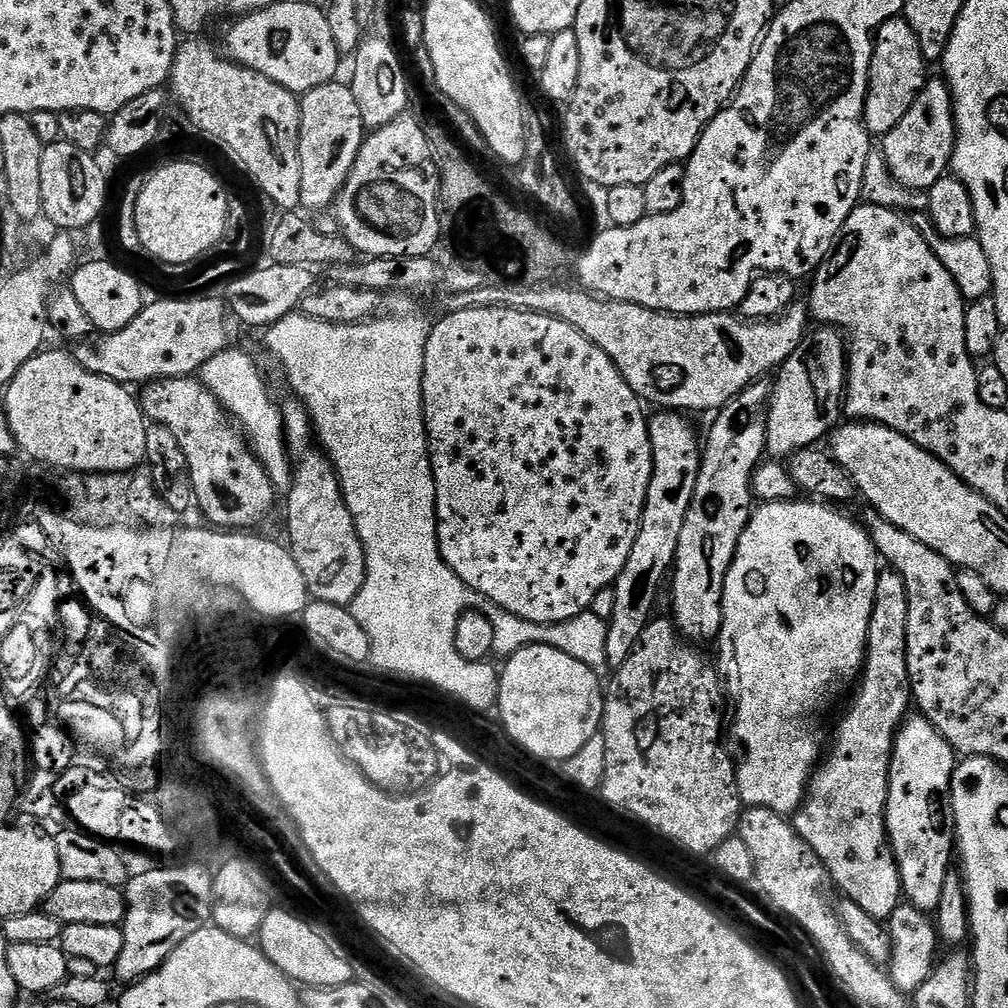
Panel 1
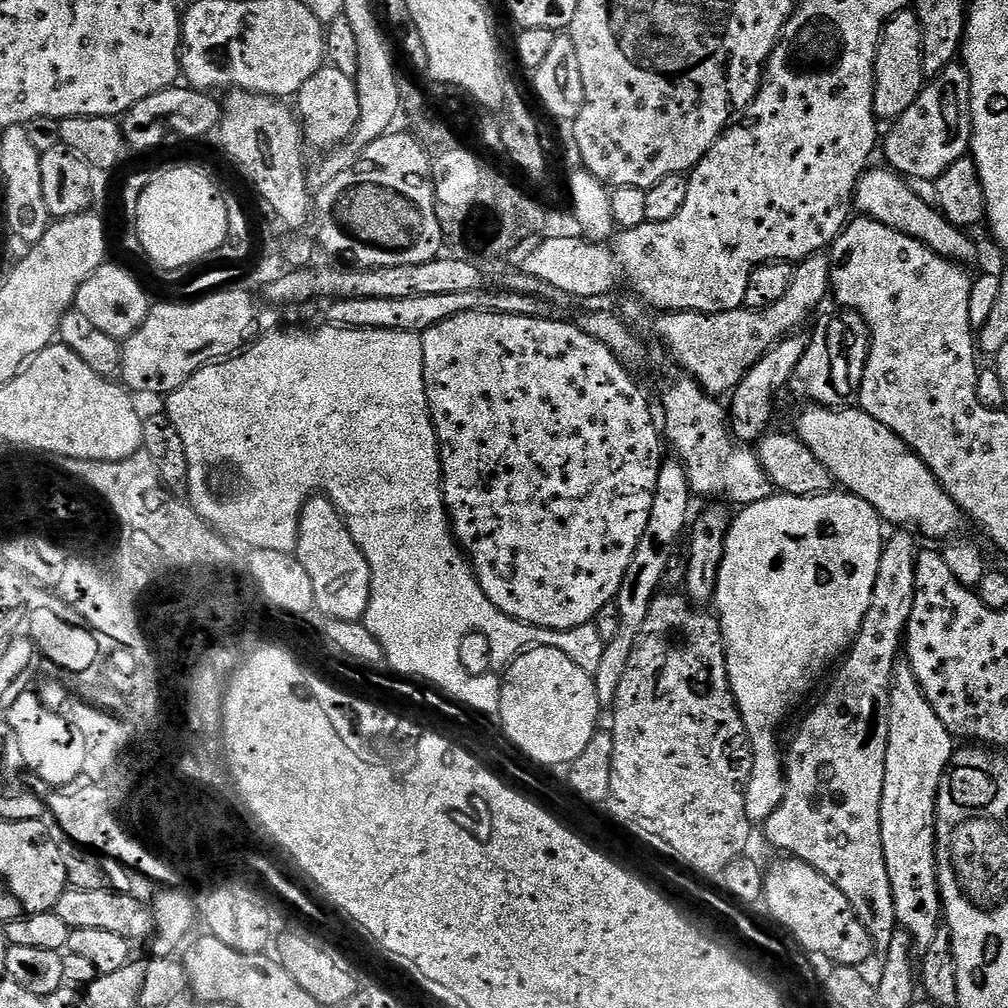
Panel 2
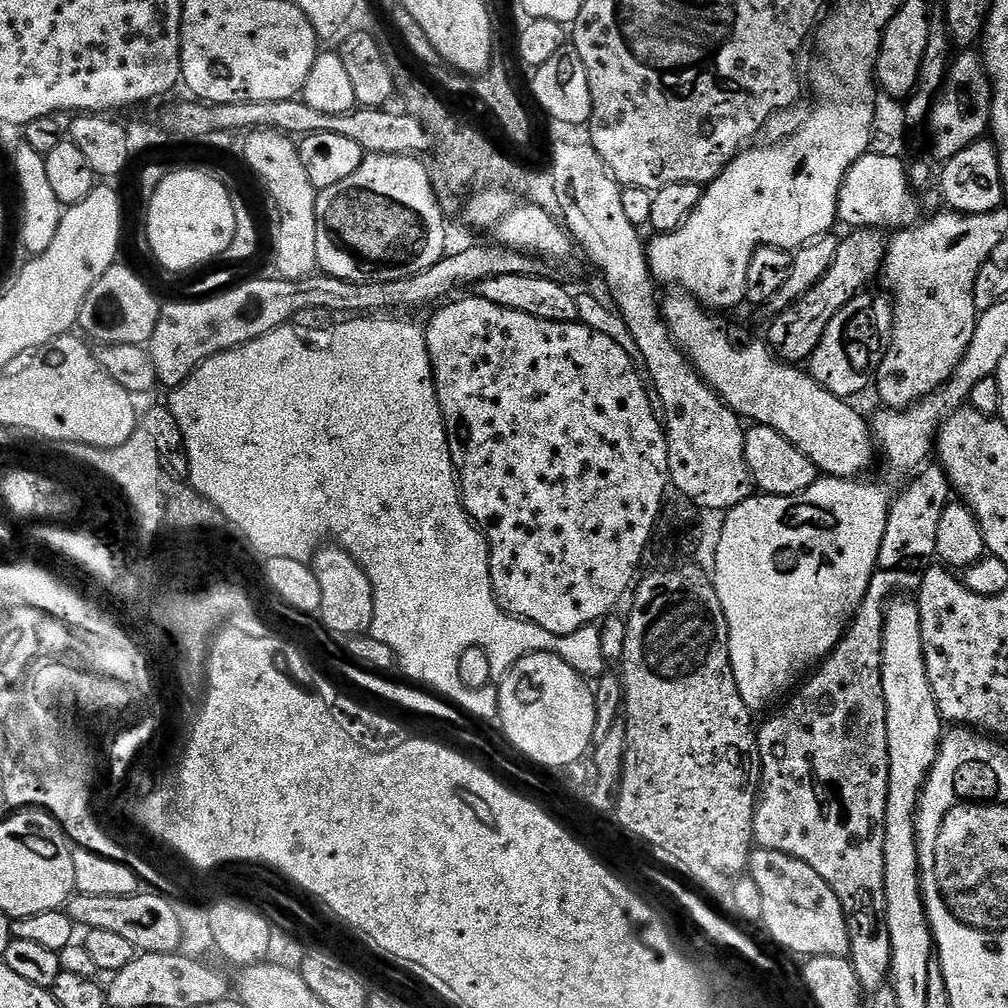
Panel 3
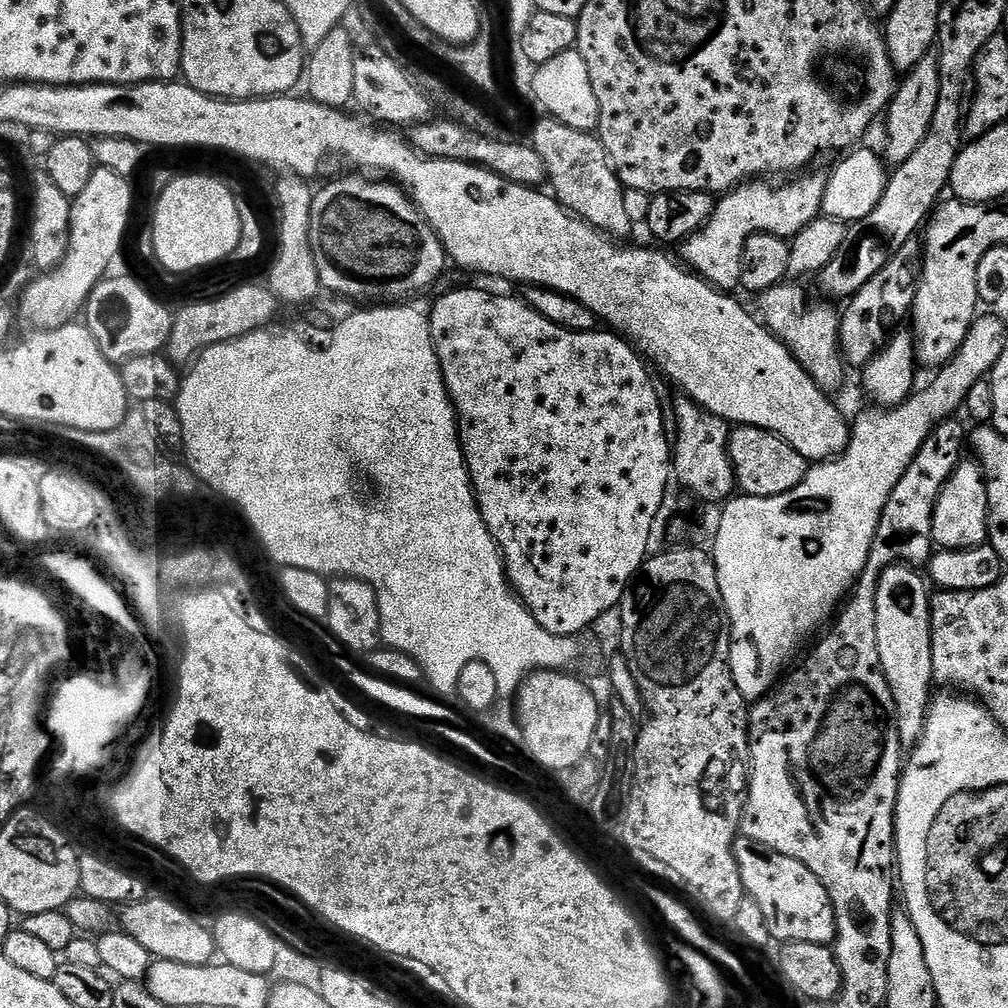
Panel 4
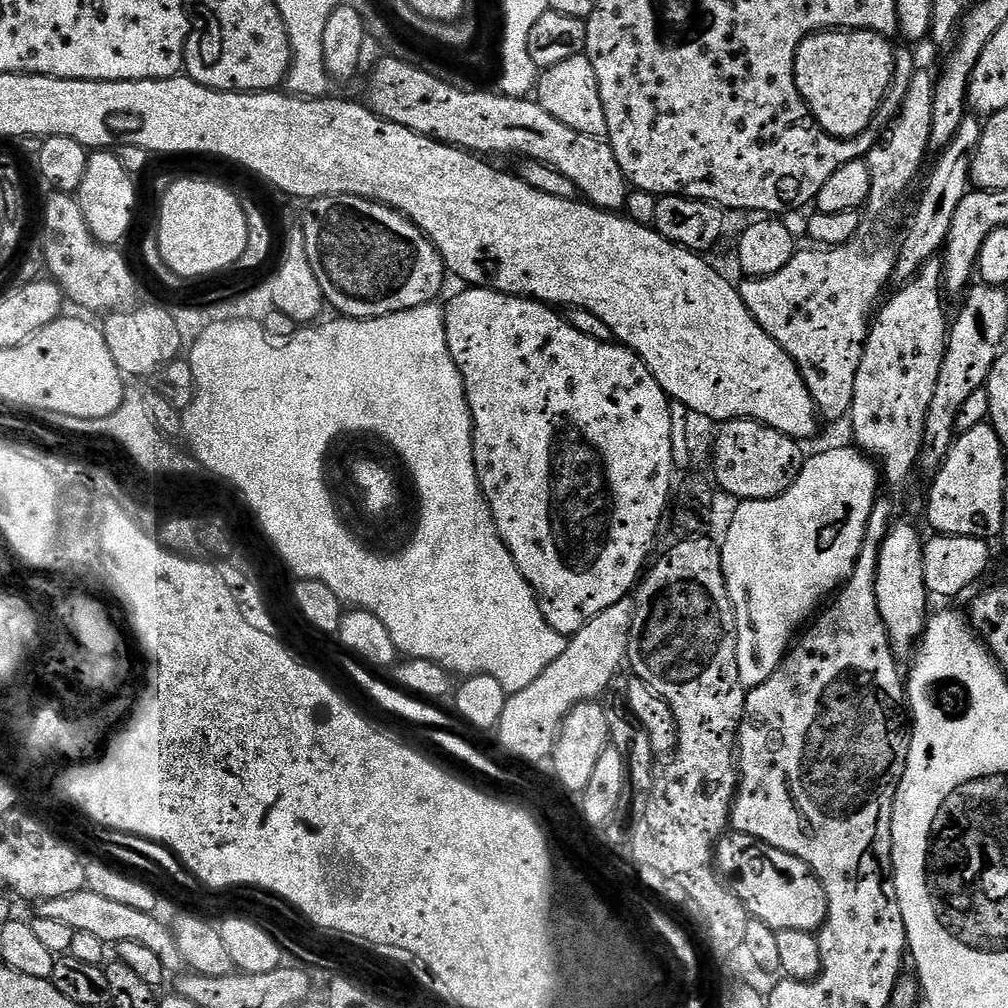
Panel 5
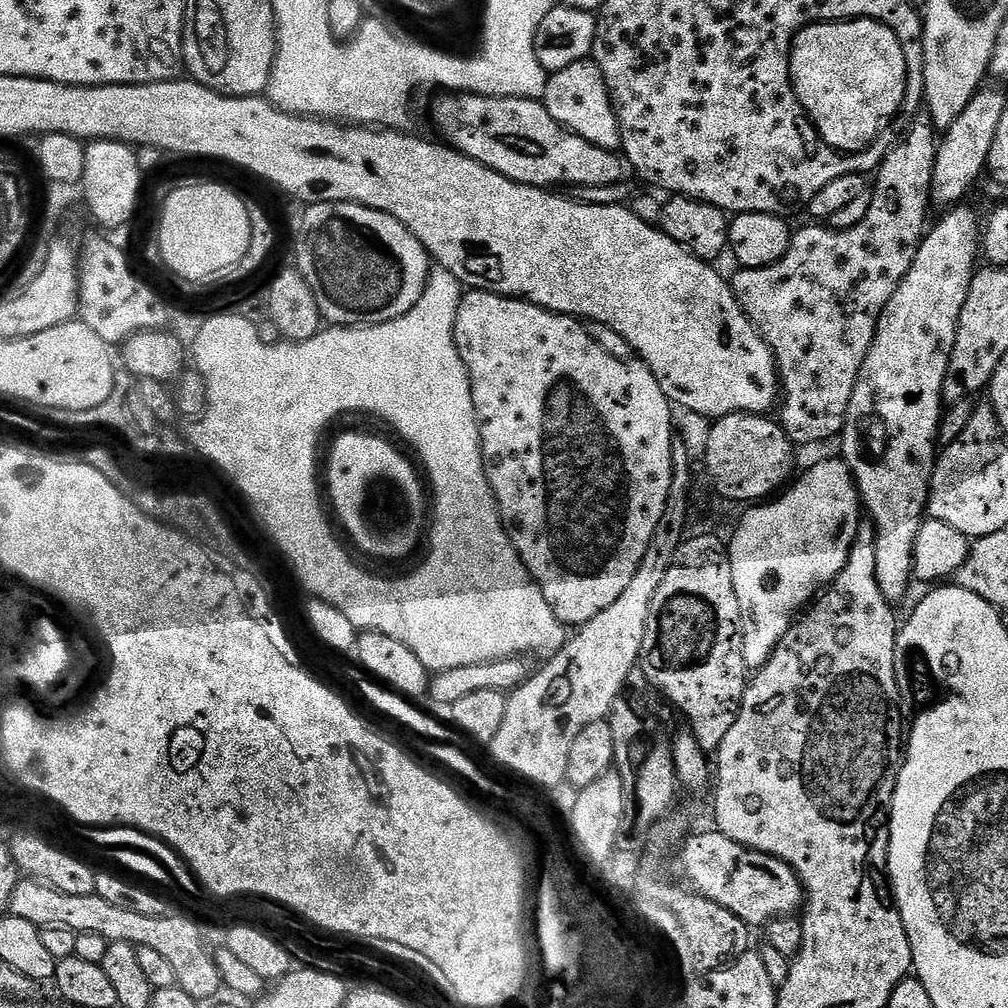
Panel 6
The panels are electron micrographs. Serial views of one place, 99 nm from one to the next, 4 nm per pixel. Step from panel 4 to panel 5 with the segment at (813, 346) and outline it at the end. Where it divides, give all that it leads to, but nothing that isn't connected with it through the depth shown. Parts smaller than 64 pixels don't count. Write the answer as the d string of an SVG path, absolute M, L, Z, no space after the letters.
M868 222L861 223L854 238L845 244L808 247L812 248L801 247L796 251L778 274L744 278L738 287L746 310L750 310L758 326L762 326L762 330L766 330L766 334L770 334L770 338L774 338L774 342L778 342L778 346L782 346L798 366L816 403L817 413L823 419L825 416L828 420L840 420L851 413L854 378L858 378L864 344L868 340L874 313L885 295L884 287L892 280L897 249L880 233L878 225Z

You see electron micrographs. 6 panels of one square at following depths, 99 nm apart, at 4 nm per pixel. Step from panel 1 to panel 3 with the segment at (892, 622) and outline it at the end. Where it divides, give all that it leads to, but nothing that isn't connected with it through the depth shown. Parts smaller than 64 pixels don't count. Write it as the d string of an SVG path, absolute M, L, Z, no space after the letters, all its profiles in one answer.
M929 463L916 475L920 474L905 486L904 493L897 500L895 497L891 501L878 563L848 631L836 649L799 685L800 693L777 716L759 725L756 738L760 747L762 787L756 801L752 839L766 850L778 850L806 862L806 866L818 870L834 894L838 894L838 902L842 902L844 912L849 916L848 929L852 939L850 959L864 990L885 987L892 971L884 881L884 823L890 782L886 698L882 694L880 677L884 609L893 596L919 589L925 570L933 567L937 559L938 522L942 522L942 510L953 495L948 475L939 463Z

